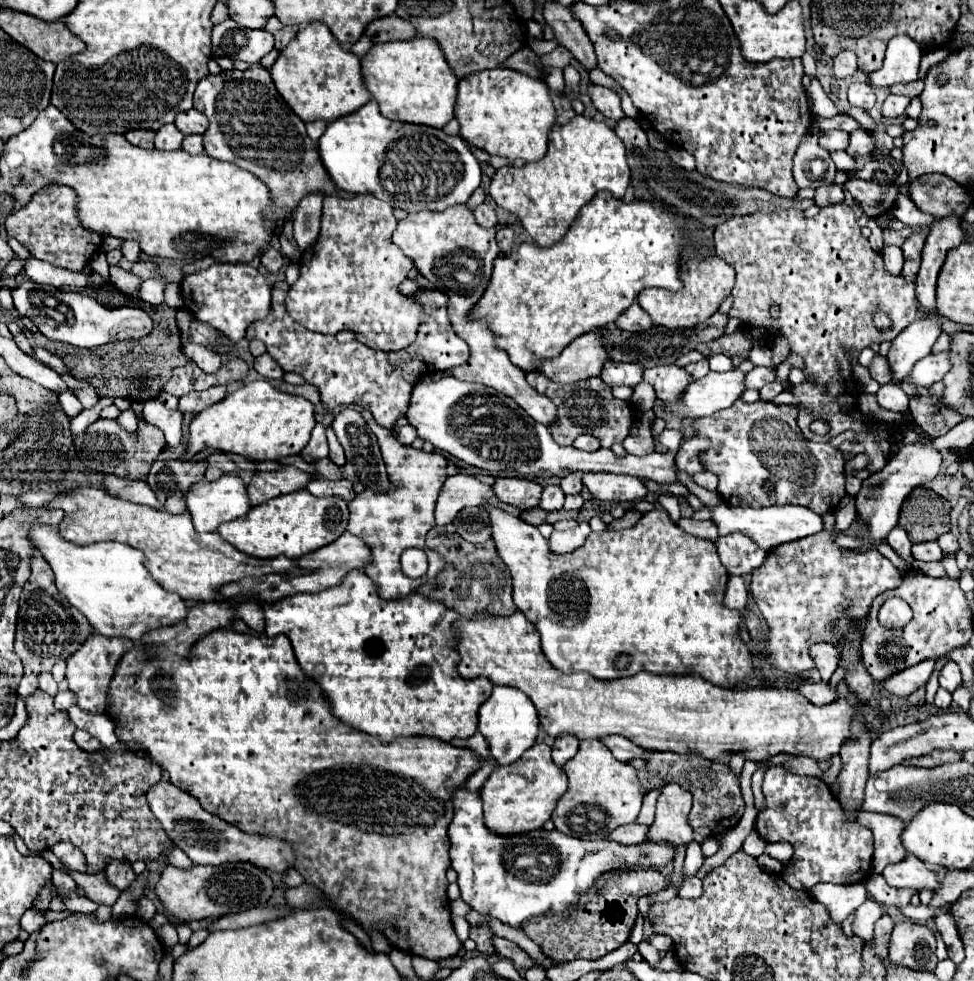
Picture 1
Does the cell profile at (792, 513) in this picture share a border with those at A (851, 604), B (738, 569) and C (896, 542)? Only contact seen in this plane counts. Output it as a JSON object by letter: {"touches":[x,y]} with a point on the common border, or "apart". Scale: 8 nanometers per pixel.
{"A":{"touches":[795,540]},"B":{"touches":[747,536]},"C":"apart"}

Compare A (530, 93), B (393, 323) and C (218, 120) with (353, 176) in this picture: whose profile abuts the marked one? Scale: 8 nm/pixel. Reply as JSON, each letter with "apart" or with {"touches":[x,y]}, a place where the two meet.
{"A":{"touches":[464,140]},"B":{"touches":[376,197]},"C":{"touches":[325,168]}}

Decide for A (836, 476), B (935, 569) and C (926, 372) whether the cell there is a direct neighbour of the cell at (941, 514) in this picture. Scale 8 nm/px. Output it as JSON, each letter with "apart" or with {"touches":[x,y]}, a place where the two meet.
{"A":"apart","B":"apart","C":"apart"}

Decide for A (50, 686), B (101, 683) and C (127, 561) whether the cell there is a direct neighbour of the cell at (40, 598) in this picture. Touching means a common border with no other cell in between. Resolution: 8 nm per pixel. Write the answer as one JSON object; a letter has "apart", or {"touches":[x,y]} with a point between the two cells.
{"A":{"touches":[37,677]},"B":{"touches":[81,645]},"C":{"touches":[62,593]}}

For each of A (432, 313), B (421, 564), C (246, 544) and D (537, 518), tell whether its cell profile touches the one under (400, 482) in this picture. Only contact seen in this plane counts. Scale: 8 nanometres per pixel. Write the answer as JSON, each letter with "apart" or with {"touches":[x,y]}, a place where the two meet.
{"A":{"touches":[379,423]},"B":{"touches":[426,557]},"C":{"touches":[348,516]},"D":"apart"}

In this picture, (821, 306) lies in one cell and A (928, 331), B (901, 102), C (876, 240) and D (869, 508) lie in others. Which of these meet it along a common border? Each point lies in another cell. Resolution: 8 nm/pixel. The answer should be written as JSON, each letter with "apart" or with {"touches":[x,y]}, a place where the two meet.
{"A":{"touches":[904,328]},"B":"apart","C":{"touches":[871,247]},"D":{"touches":[882,468]}}

